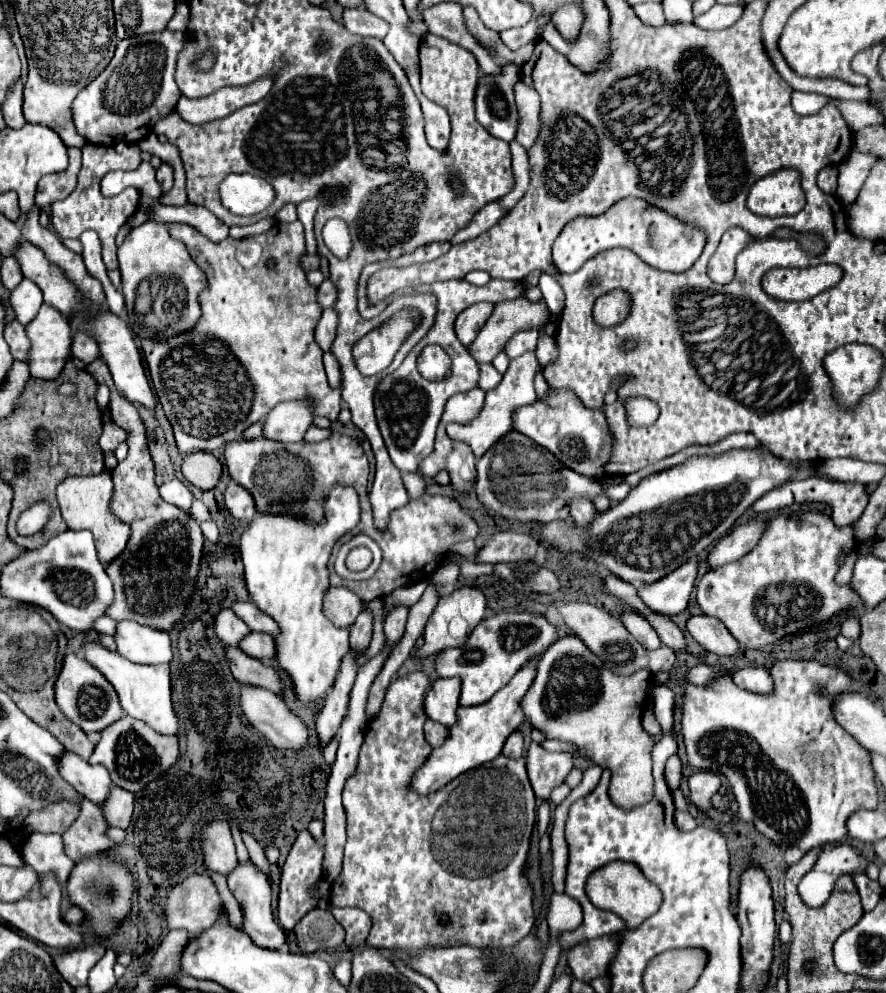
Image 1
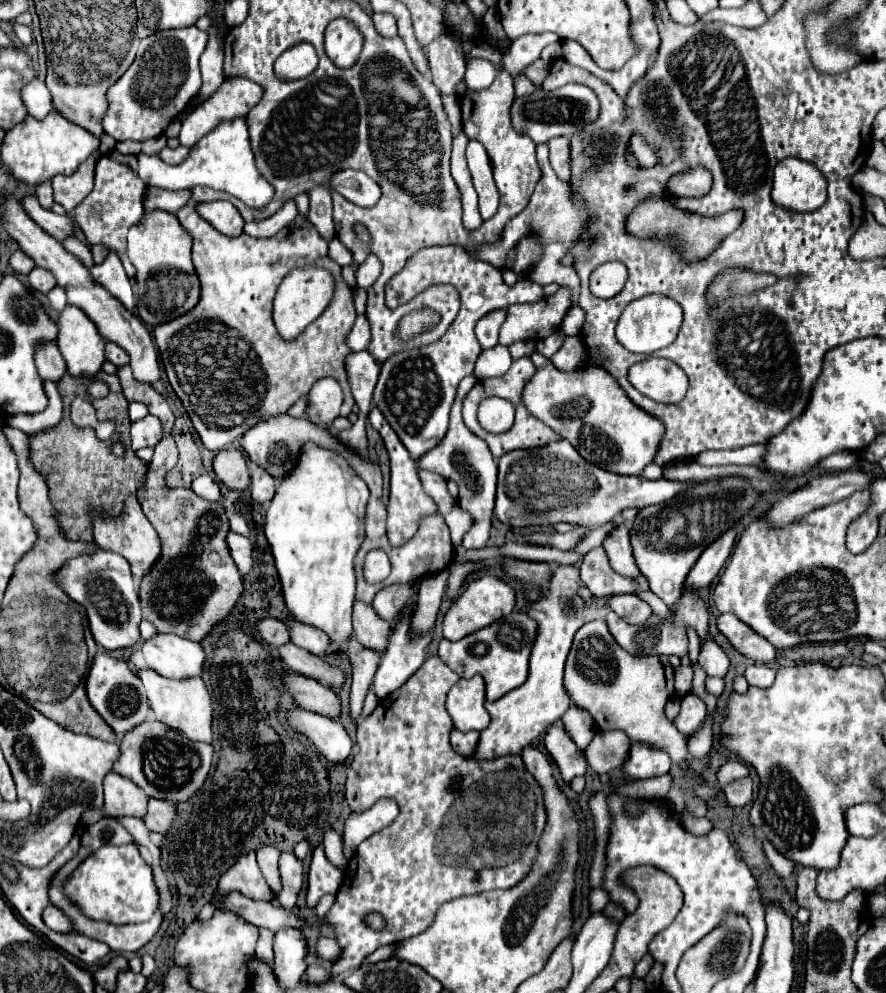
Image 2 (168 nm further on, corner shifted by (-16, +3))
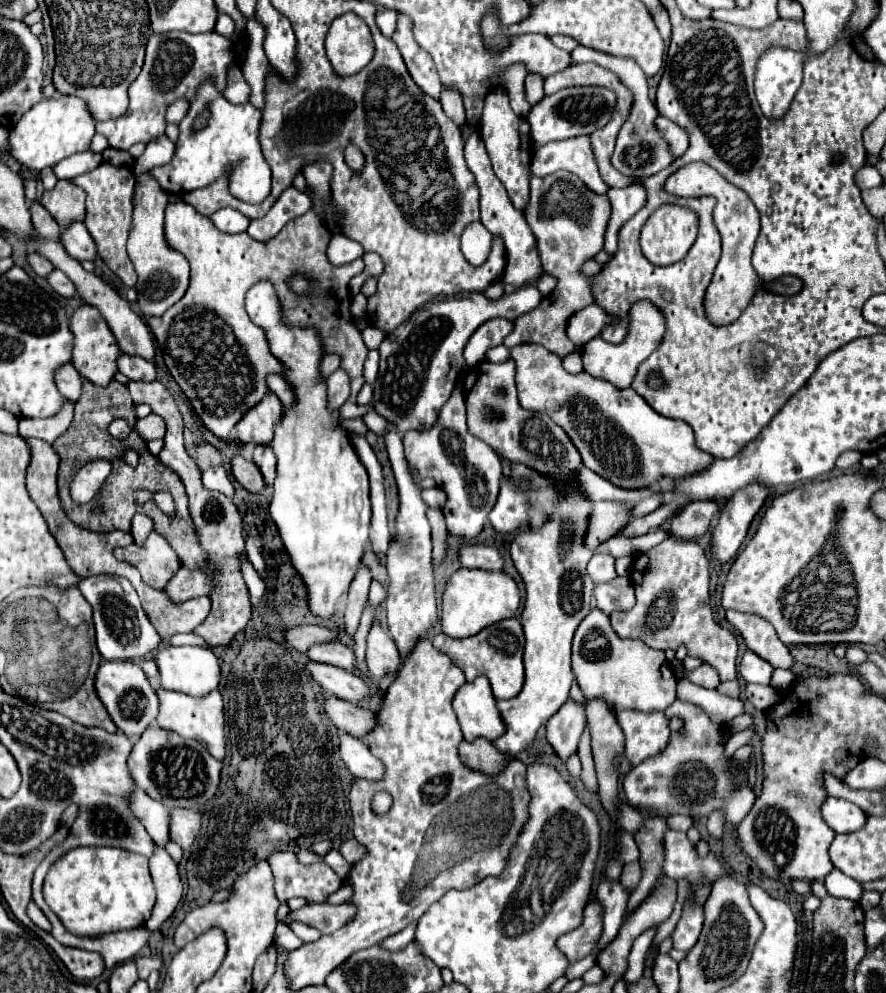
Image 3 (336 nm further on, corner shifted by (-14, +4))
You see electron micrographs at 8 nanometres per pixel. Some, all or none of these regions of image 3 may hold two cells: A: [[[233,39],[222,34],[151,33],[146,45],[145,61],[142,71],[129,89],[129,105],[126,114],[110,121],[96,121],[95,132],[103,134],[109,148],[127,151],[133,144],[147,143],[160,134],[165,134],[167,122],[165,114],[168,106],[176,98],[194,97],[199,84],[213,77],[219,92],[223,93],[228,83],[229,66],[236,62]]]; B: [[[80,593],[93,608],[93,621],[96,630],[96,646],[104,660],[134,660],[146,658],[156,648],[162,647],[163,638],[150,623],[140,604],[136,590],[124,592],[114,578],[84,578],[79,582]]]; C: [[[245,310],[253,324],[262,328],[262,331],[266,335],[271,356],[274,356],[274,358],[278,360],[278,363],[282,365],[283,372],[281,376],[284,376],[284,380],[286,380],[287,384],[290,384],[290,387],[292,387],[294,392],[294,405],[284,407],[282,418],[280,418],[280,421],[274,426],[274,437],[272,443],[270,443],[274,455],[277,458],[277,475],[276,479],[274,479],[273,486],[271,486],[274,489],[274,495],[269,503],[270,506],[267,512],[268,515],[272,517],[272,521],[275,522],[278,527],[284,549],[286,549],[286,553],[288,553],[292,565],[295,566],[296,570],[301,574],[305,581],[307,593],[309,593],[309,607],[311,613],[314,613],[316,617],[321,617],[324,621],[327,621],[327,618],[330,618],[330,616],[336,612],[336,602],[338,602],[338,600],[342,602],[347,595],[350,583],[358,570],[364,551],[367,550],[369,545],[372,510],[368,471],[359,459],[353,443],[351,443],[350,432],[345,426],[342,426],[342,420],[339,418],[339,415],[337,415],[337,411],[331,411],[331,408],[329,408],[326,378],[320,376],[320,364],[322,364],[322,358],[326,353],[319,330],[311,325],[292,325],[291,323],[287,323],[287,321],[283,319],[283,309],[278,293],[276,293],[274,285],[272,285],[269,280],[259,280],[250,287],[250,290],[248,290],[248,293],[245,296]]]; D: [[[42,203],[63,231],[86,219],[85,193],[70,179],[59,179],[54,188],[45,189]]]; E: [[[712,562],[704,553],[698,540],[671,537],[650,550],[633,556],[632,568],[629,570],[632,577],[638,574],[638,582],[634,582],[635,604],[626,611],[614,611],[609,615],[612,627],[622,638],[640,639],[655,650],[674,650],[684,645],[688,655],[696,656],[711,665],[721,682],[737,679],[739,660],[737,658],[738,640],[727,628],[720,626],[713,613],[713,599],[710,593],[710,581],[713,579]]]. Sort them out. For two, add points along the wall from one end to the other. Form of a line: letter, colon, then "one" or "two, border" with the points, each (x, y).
A: one
B: one
C: one
D: one
E: one

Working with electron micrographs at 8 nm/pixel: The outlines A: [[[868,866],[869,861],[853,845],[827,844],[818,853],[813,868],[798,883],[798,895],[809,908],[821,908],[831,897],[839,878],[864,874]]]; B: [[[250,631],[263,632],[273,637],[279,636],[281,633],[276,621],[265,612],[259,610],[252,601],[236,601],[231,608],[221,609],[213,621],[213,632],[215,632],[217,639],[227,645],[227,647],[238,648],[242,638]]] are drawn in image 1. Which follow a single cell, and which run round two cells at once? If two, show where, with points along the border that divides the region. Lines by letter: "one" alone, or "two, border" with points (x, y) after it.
A: one
B: two, border (231, 608), (240, 619), (250, 630)

